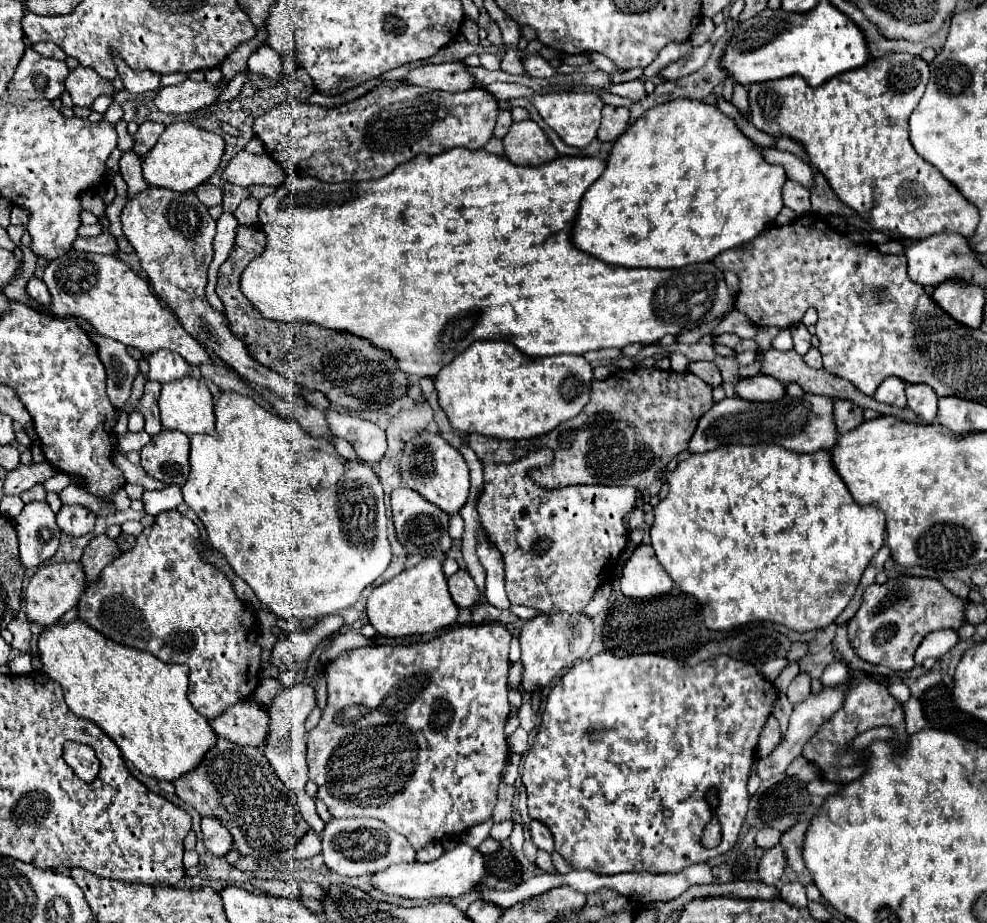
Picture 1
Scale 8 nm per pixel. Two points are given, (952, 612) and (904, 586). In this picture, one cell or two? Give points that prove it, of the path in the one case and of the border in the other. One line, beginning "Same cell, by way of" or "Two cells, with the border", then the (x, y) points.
Same cell, by way of (949, 608), (922, 595)

